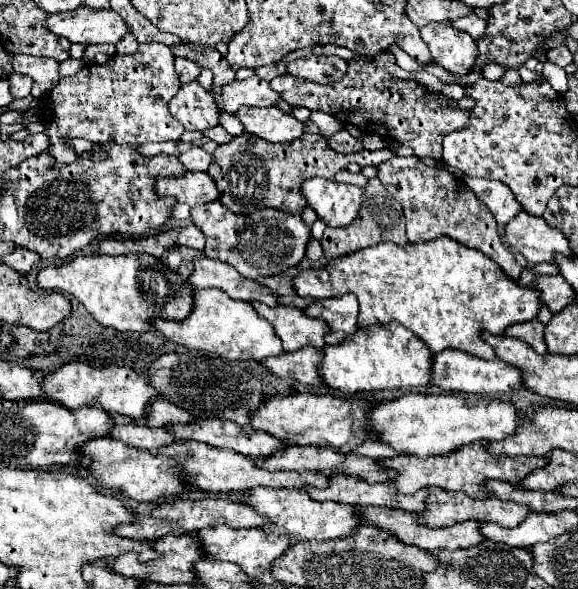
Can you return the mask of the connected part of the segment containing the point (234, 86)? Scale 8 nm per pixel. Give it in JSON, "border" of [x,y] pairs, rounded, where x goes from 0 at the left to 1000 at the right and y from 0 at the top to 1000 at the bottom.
{"border":[[[431,131],[420,138],[400,138],[386,148],[382,158],[365,151],[375,185],[386,192],[407,192],[417,178],[431,182],[472,182],[483,171],[483,161],[465,148],[462,138],[448,131]]]}

